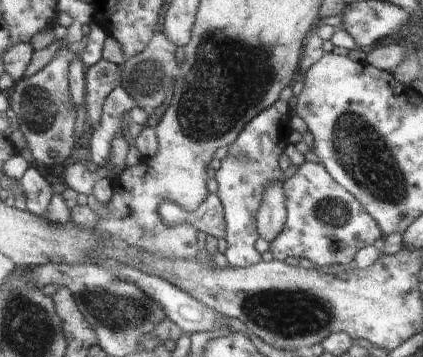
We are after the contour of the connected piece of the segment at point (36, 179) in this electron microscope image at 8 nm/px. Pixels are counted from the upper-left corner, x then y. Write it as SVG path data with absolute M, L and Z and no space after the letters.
M35 164L27 170L27 174L21 182L23 182L23 186L27 190L27 196L29 196L28 211L47 218L47 214L51 210L51 200L54 196L51 182L37 170Z

